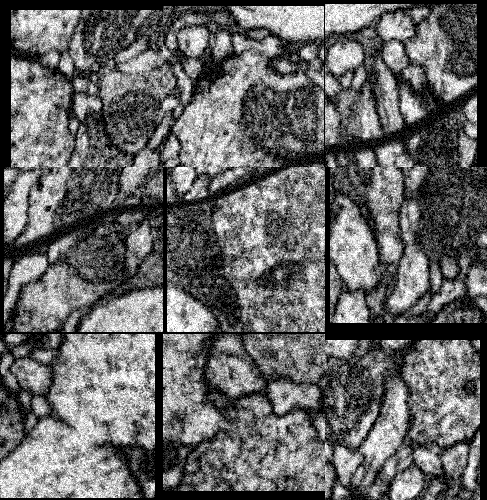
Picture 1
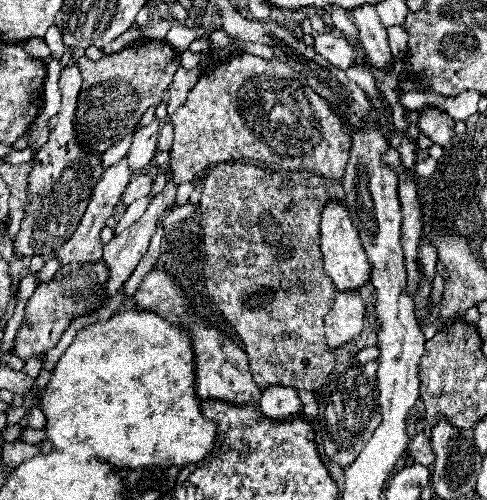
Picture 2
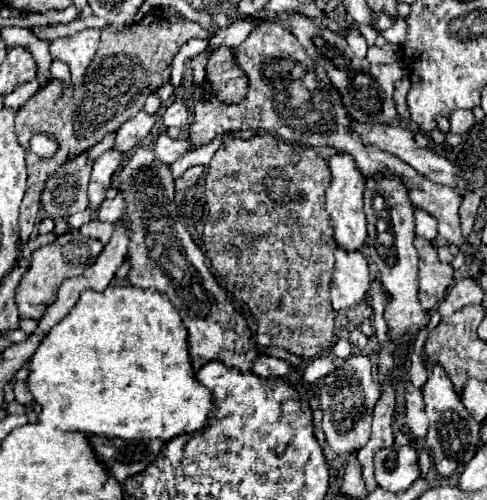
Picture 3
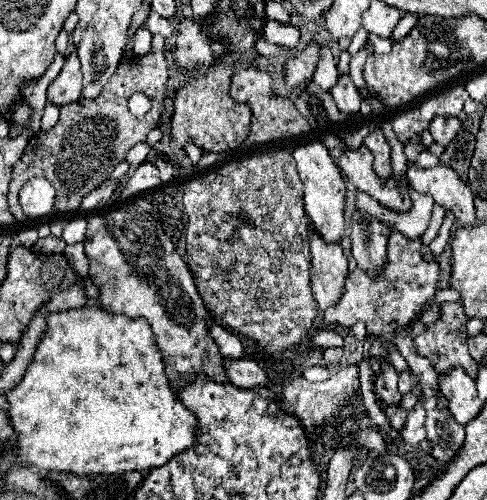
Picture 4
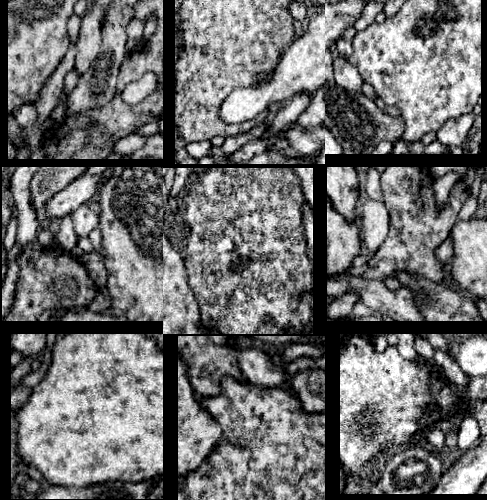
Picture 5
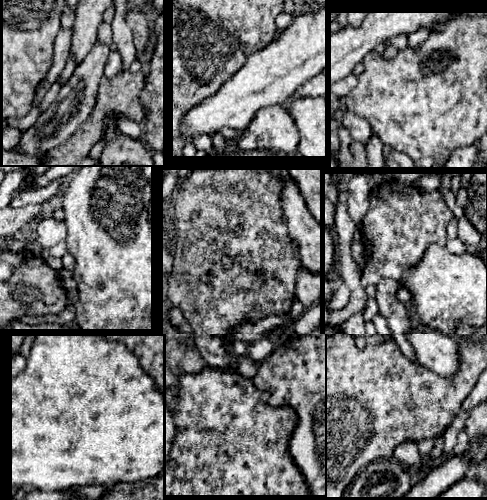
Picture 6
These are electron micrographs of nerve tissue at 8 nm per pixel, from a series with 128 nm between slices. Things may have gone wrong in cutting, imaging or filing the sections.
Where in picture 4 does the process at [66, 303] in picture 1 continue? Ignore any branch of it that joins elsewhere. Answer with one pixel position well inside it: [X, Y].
[31, 278]

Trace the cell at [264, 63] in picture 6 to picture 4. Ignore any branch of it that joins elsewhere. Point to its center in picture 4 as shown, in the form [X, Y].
[300, 71]

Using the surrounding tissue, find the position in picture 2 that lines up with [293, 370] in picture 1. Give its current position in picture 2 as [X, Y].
[295, 387]

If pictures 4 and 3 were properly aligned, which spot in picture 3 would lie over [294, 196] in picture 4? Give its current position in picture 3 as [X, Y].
[312, 190]

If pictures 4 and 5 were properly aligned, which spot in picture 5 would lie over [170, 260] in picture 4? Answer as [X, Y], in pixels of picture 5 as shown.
[178, 273]

